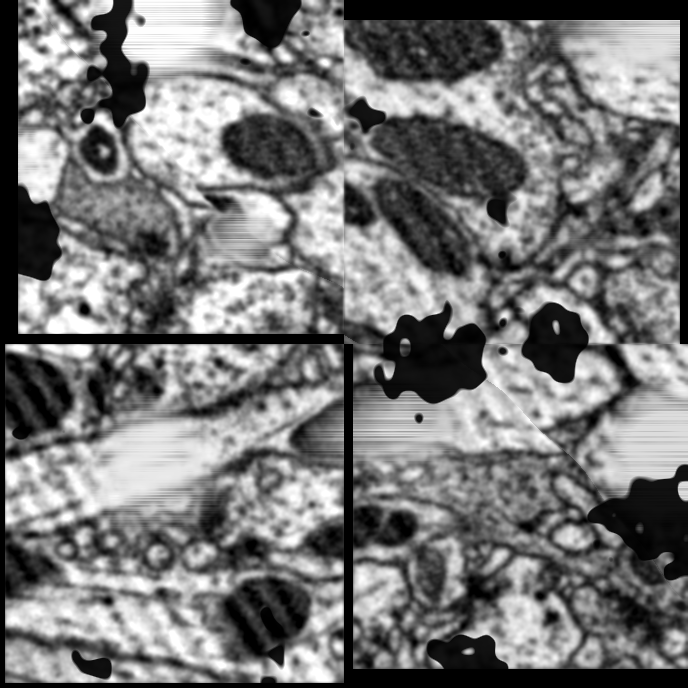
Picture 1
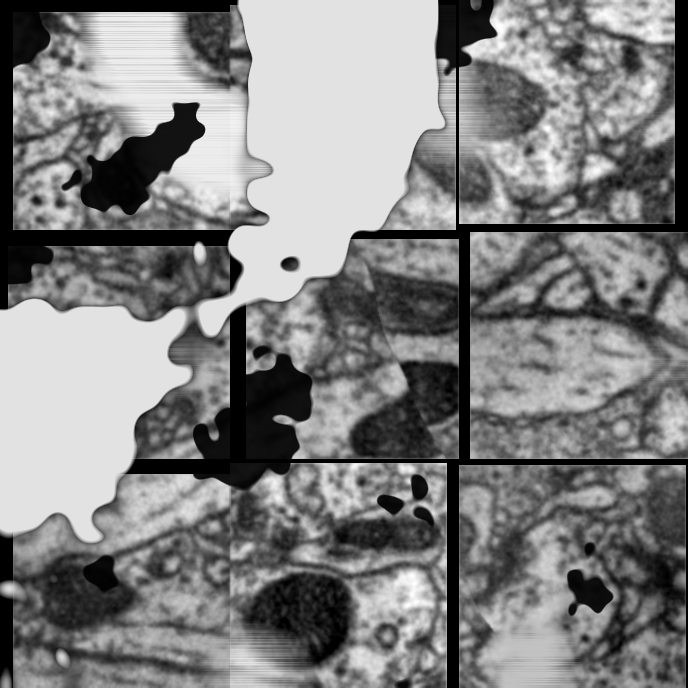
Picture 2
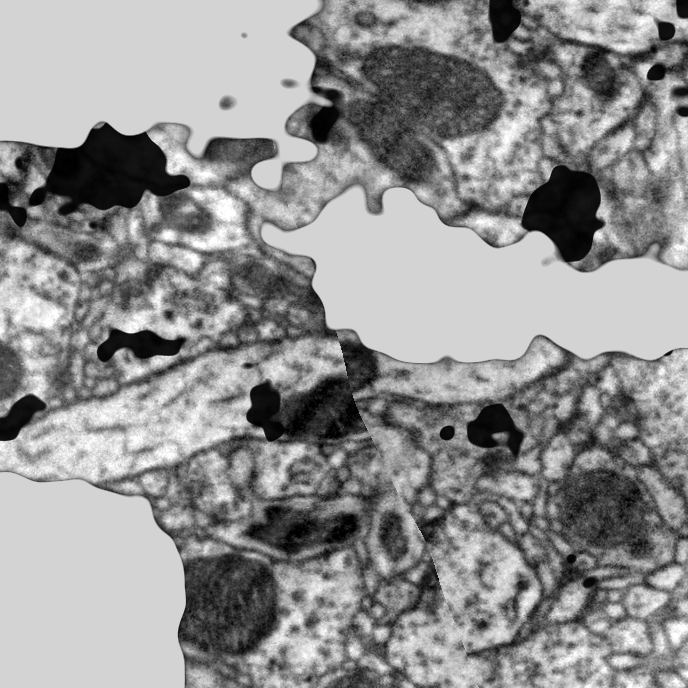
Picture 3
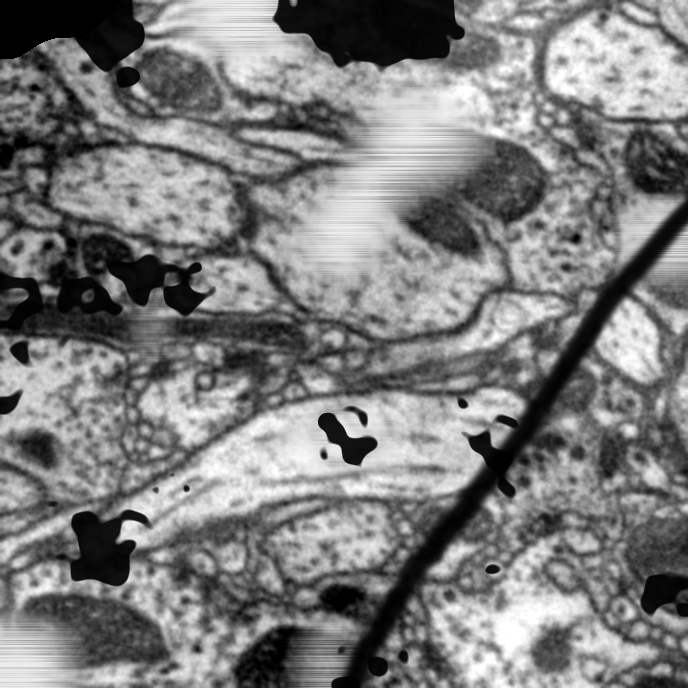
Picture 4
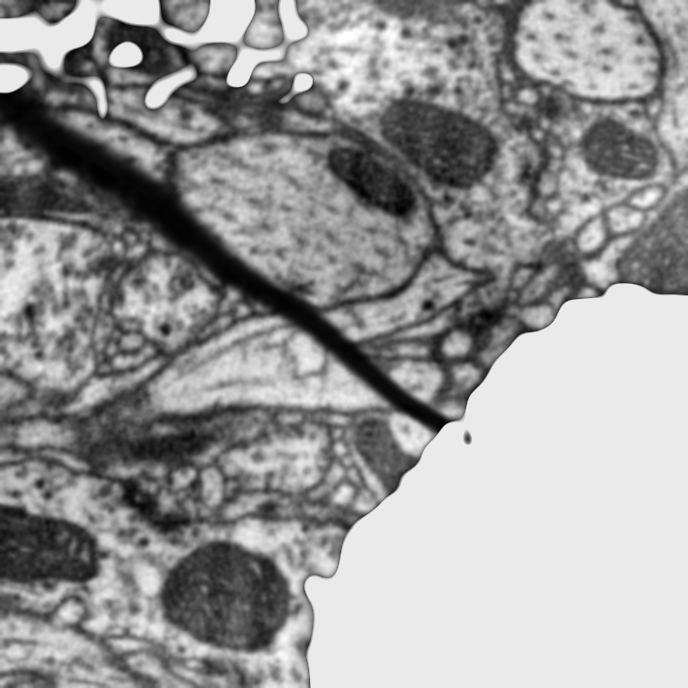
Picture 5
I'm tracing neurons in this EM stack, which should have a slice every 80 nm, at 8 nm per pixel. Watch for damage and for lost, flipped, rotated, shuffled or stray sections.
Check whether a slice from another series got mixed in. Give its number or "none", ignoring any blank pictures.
none

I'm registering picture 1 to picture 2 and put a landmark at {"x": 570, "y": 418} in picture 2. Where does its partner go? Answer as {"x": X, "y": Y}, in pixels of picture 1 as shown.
{"x": 535, "y": 456}

